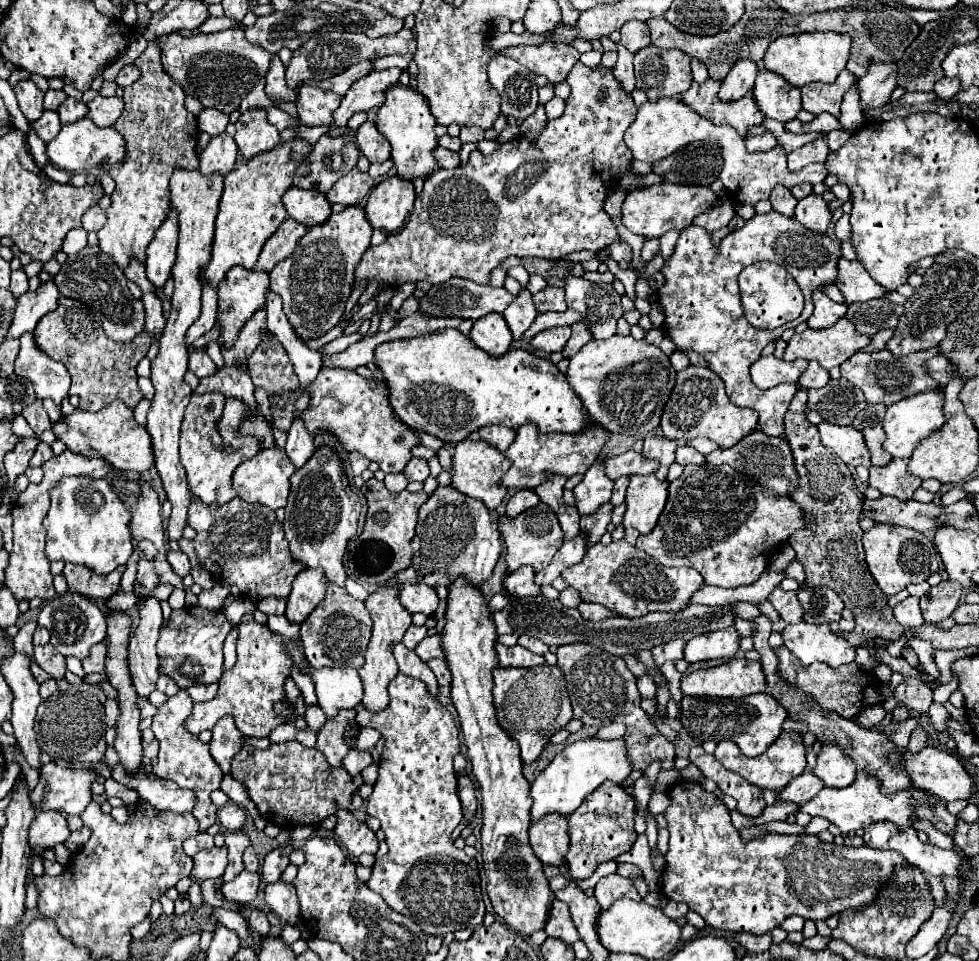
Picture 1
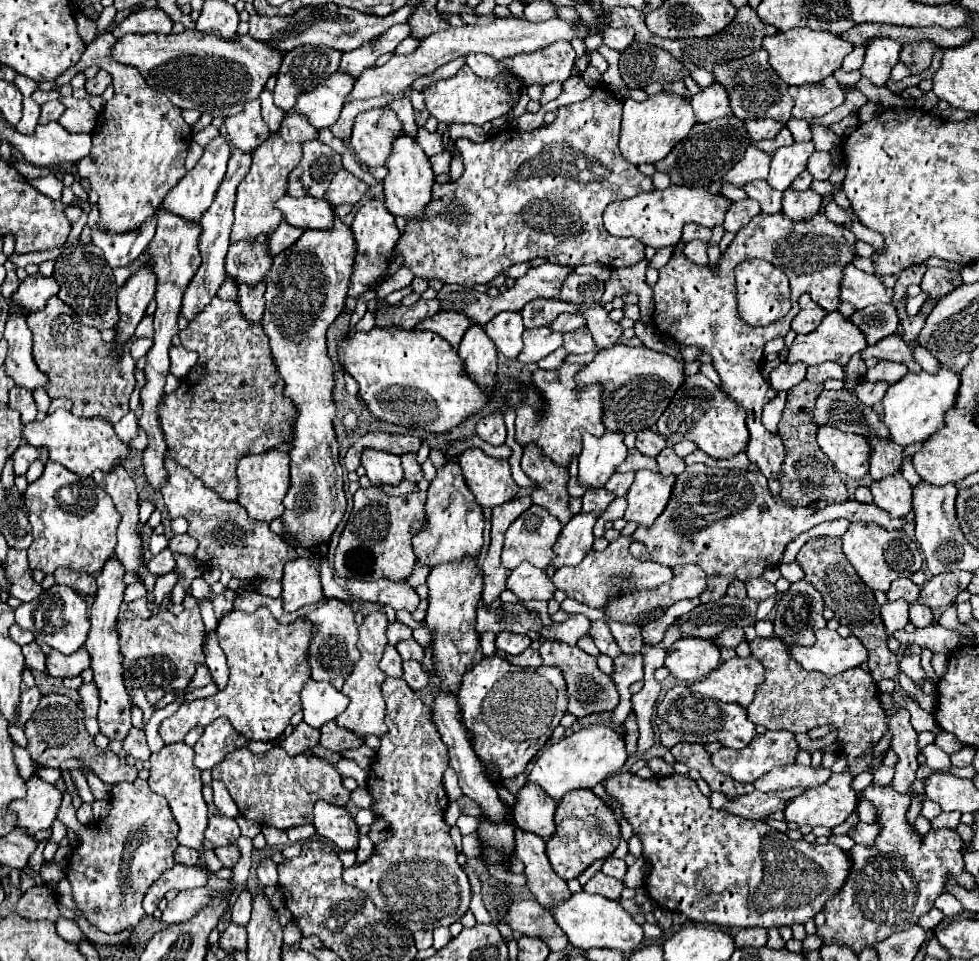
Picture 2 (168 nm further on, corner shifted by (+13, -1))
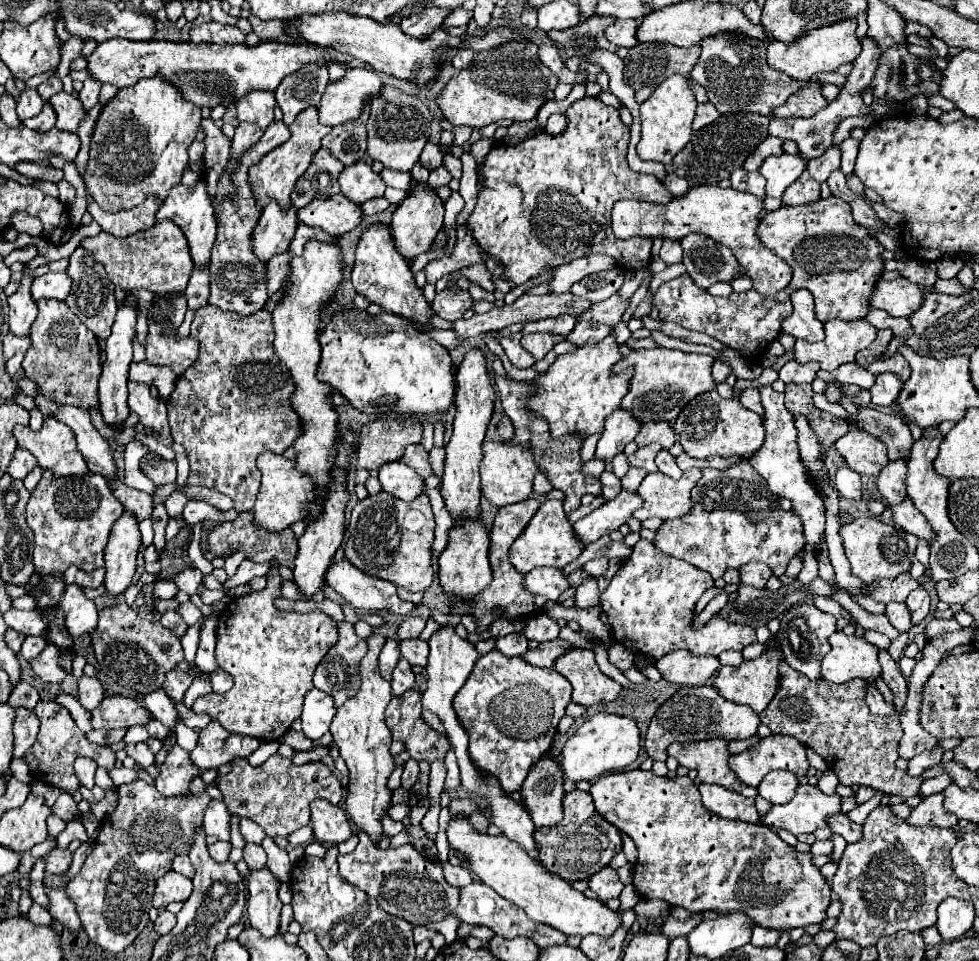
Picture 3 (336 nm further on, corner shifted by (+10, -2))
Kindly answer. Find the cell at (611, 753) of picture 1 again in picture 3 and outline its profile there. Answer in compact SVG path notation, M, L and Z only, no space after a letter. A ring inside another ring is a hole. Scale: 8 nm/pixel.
M596 713L588 721L584 721L574 737L568 739L564 751L560 753L560 767L564 771L564 777L572 783L584 779L584 781L596 781L604 773L620 771L636 761L640 751L640 729L632 717L612 715L612 713Z

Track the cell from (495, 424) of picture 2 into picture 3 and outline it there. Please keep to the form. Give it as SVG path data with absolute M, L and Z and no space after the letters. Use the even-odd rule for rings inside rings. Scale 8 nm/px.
M504 415L498 423L498 435L502 441L484 441L484 457L480 463L480 477L482 477L482 491L488 497L488 501L496 507L520 503L532 495L532 481L538 473L538 465L532 457L530 445L510 445L504 441L510 441L514 437L514 427L510 419Z

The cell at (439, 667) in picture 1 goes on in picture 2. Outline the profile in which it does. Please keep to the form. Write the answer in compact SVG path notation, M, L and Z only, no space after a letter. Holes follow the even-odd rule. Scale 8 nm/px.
M409 660L409 662L403 662L403 680L413 688L413 690L421 690L429 684L431 680L431 674L415 660Z

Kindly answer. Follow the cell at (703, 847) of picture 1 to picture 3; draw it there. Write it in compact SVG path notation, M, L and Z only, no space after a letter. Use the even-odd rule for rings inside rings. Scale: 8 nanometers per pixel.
M632 769L632 771L624 771L624 773L608 773L602 775L598 781L592 783L590 787L590 795L594 799L594 807L596 811L614 827L618 827L622 833L626 833L638 847L638 861L634 865L634 887L636 891L646 897L646 899L662 899L666 903L670 903L672 907L684 907L690 913L704 913L704 911L716 911L716 913L732 913L732 911L740 911L748 917L752 917L756 921L756 925L766 927L766 929L778 929L778 931L790 931L794 927L806 927L812 925L814 921L824 921L826 919L826 909L830 905L830 883L820 875L820 869L812 865L812 855L810 853L800 853L794 847L786 845L772 829L768 829L766 825L752 825L752 823L744 823L744 821L726 821L710 811L706 811L700 803L698 797L698 789L696 785L688 779L688 777L658 777L652 771L642 771L642 769Z

